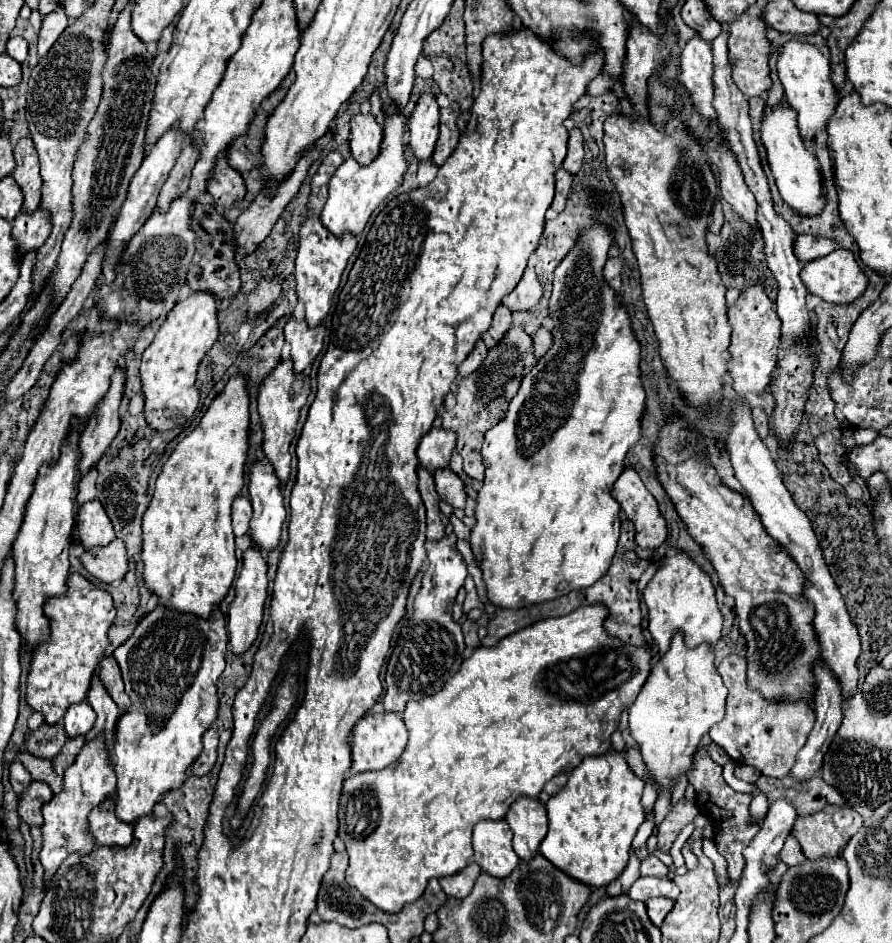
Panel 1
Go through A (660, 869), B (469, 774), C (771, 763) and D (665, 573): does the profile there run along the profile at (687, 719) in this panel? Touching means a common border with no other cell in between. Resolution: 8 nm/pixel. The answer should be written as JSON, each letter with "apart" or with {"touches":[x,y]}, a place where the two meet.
{"A":"apart","B":{"touches":[641,688]},"C":{"touches":[725,701]},"D":{"touches":[684,644]}}

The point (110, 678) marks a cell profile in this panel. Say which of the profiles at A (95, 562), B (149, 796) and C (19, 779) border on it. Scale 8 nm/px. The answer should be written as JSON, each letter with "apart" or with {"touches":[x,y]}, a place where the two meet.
{"A":"apart","B":{"touches":[123,683]},"C":"apart"}

